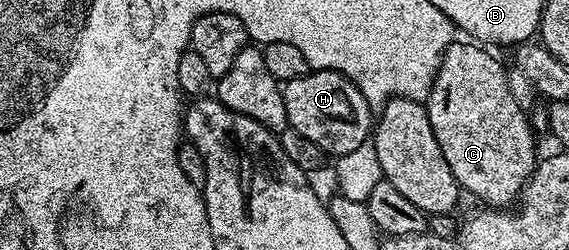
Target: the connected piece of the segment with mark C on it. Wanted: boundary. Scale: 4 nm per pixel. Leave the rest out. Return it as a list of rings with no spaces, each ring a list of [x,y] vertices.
[[[473,41],[465,42],[469,43],[450,43],[441,58],[427,100],[431,129],[435,129],[435,141],[439,141],[439,149],[443,149],[443,157],[447,157],[447,165],[451,165],[451,173],[455,173],[458,187],[468,194],[470,191],[490,208],[505,209],[518,202],[526,183],[533,177],[533,168],[539,162],[539,154],[533,148],[533,131],[525,116],[528,115],[526,108],[521,107],[519,101],[511,97],[511,89],[507,89],[506,64],[501,64],[489,52],[492,50]]]

